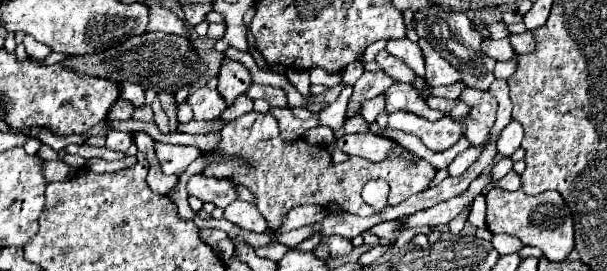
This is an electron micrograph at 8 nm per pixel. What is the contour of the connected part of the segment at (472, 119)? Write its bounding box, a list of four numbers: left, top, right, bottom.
[461,88,497,146]

